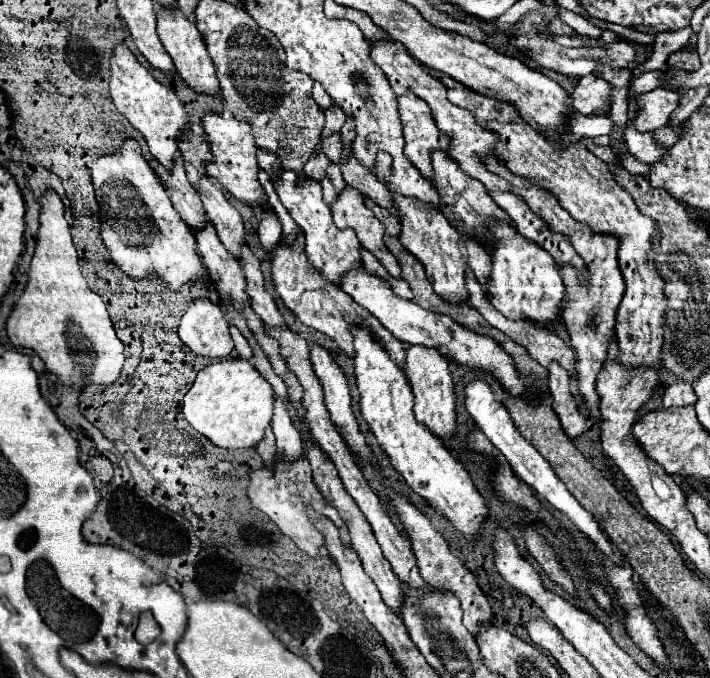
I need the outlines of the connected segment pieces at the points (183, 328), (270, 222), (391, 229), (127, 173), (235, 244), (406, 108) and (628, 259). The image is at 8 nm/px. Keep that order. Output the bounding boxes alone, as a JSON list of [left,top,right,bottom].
[[179,298,233,359],[257,211,281,253],[363,195,401,239],[93,139,215,293],[197,177,245,261],[397,93,451,183],[431,71,665,371]]

